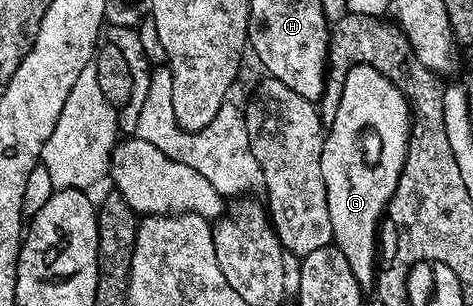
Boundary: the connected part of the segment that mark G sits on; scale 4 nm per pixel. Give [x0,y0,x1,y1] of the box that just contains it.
[320,63,412,289]

